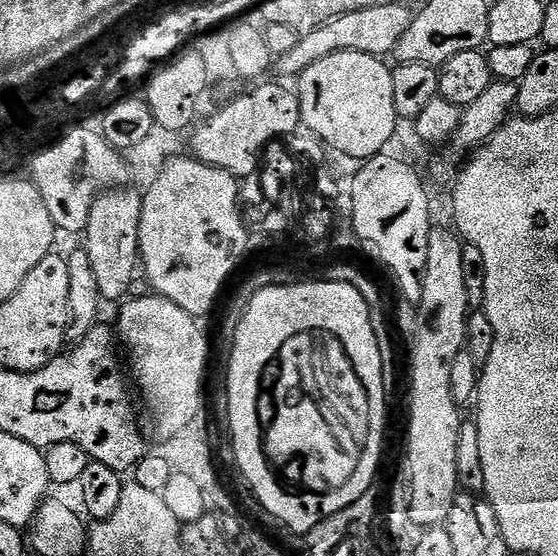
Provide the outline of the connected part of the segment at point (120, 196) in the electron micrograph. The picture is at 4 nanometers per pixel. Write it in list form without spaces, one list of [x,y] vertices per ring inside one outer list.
[[[113,189],[101,193],[94,200],[90,215],[87,217],[83,233],[83,249],[90,257],[92,271],[95,274],[99,292],[106,303],[120,303],[130,297],[133,277],[139,274],[139,228],[141,227],[140,193],[128,194],[128,189]]]

